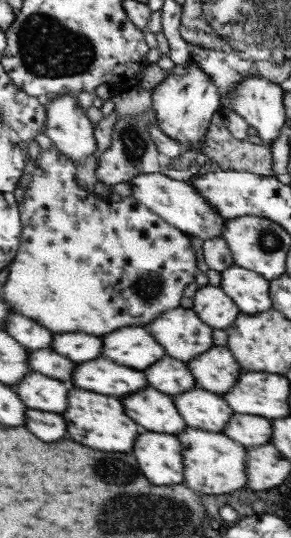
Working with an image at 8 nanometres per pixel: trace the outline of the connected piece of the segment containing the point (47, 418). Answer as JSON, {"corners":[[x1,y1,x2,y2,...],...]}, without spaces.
{"corners":[[26,409,25,426,38,438,44,438,44,442,60,442,68,434,68,424,60,413]]}

